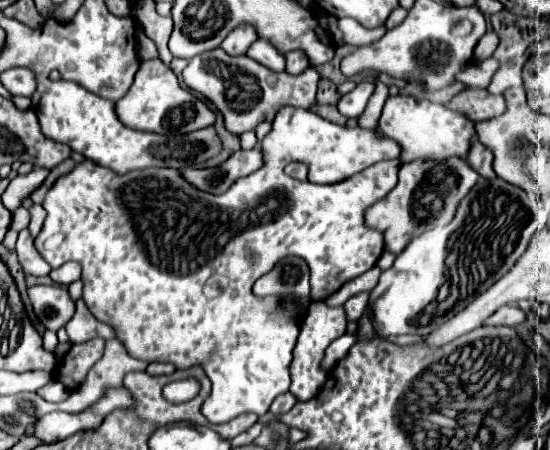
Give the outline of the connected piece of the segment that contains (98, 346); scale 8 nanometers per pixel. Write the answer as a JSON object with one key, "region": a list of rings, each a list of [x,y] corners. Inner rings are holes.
{"region":[[[94,338],[84,344],[74,344],[70,352],[64,356],[64,360],[56,368],[56,380],[60,380],[70,392],[78,390],[86,382],[86,374],[90,372],[92,364],[100,360],[104,354],[106,340]]]}

